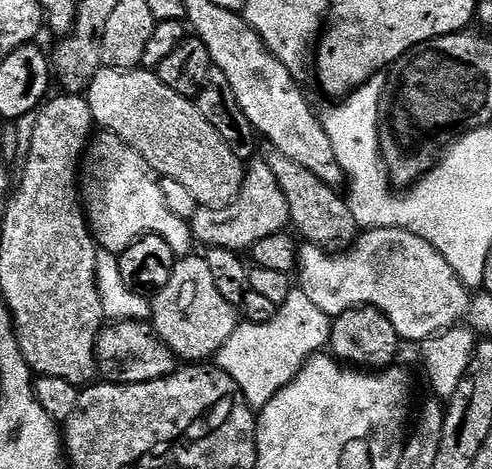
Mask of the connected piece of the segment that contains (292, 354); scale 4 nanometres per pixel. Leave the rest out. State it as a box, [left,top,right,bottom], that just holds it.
[213,287,332,409]

